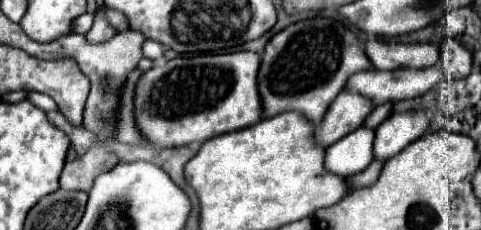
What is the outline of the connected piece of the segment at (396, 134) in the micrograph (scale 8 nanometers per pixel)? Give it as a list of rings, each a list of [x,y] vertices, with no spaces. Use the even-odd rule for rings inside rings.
[[[428,111],[394,113],[378,129],[374,137],[374,159],[386,161],[400,153],[408,143],[428,131]]]

